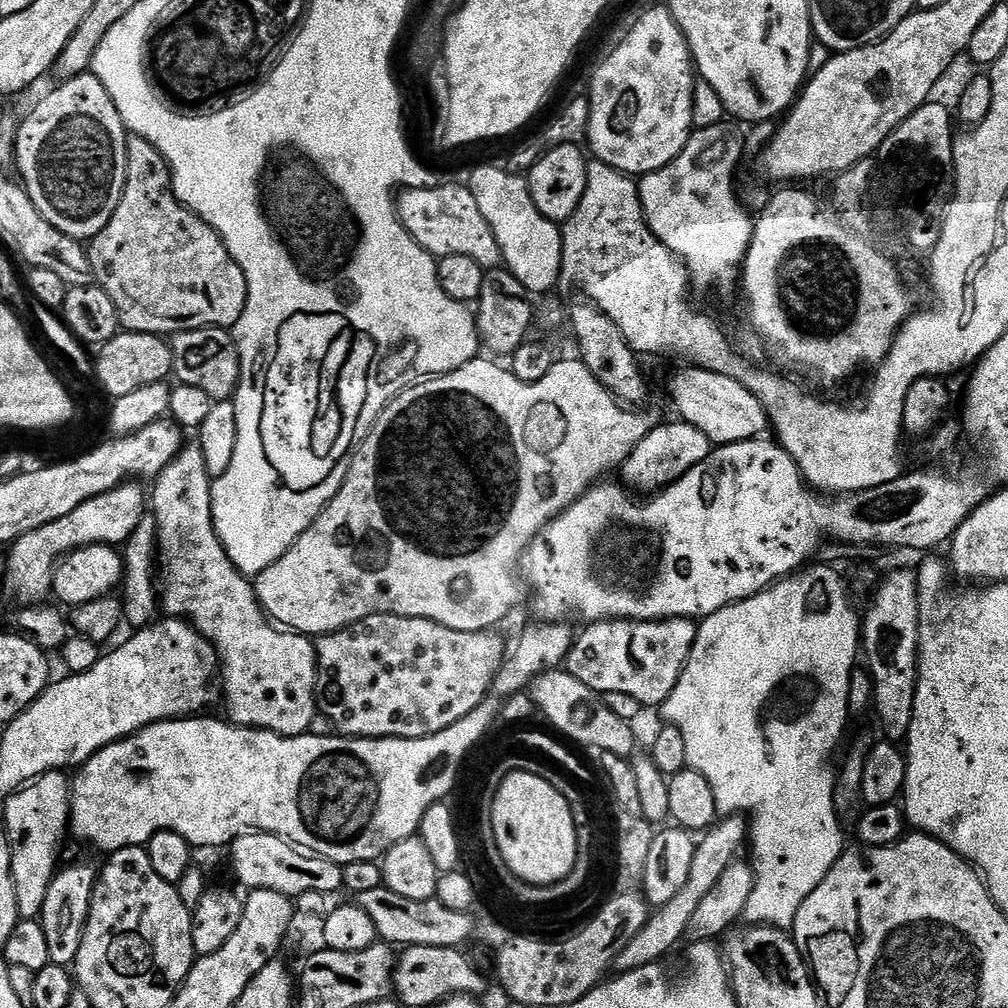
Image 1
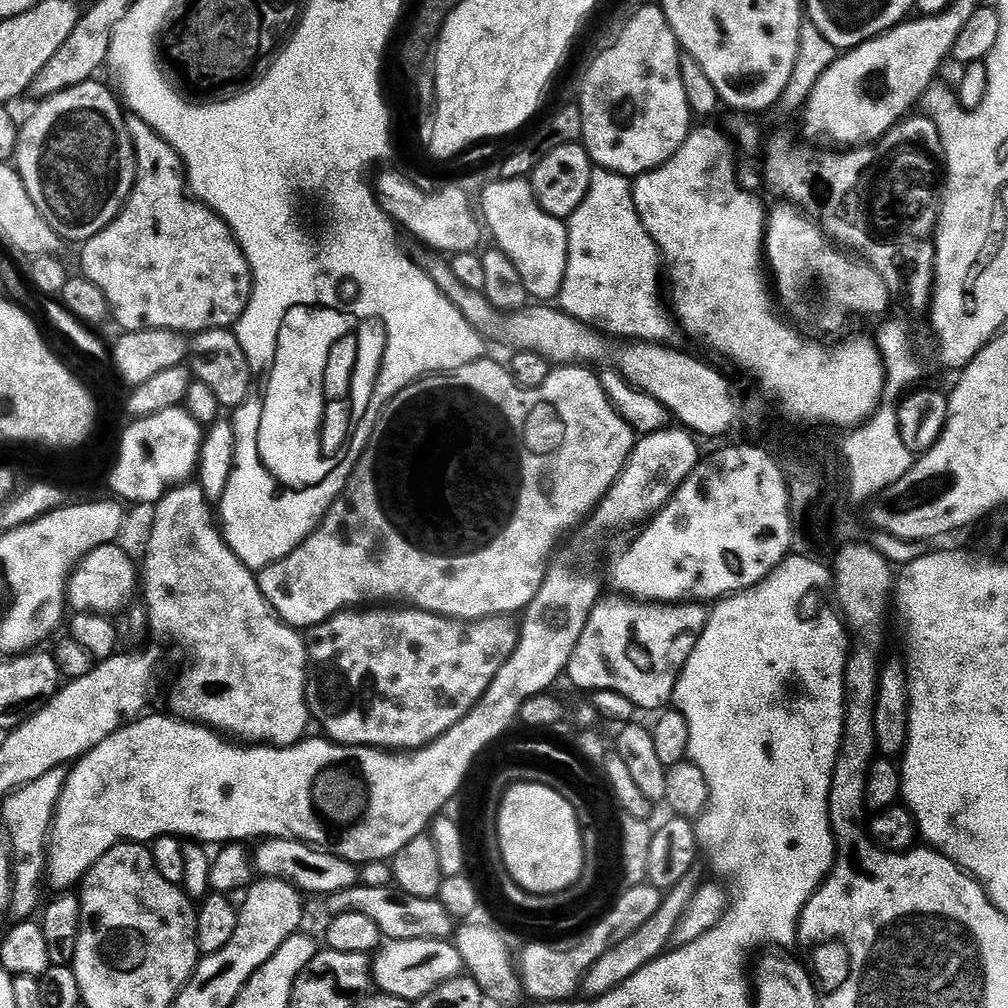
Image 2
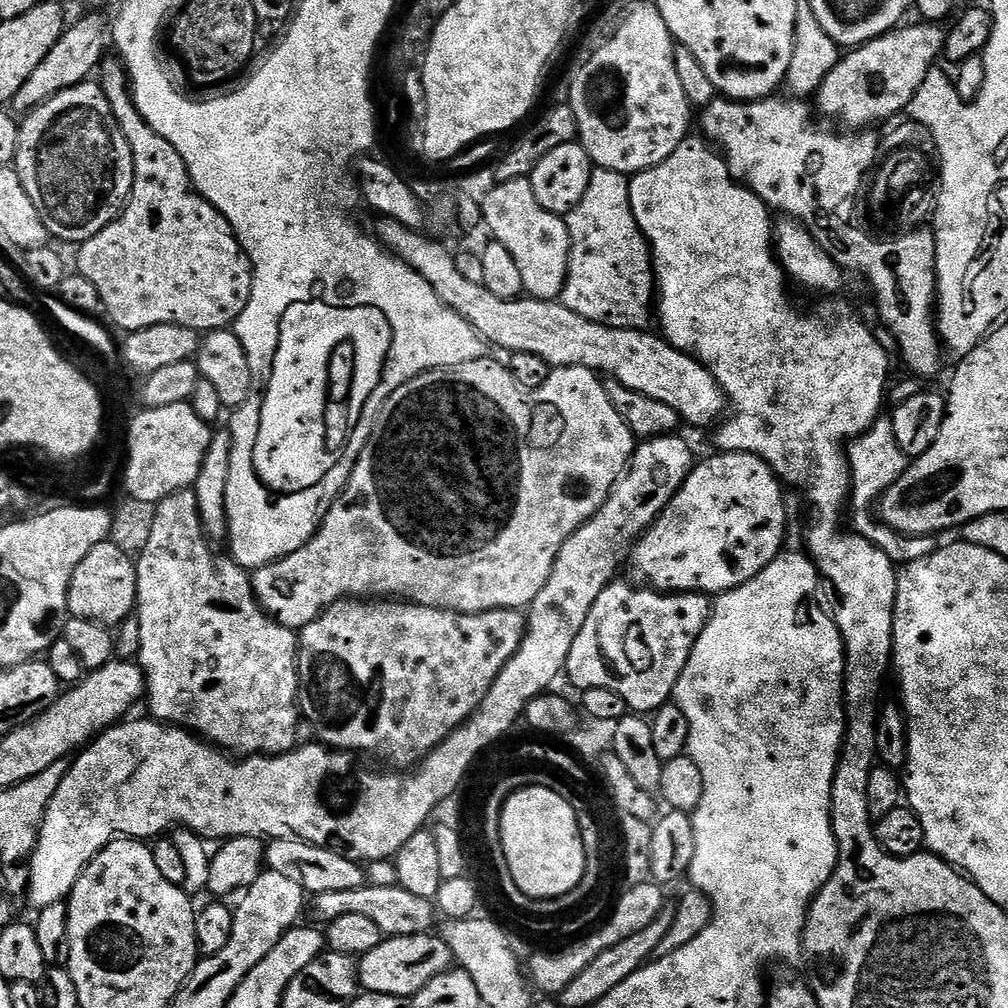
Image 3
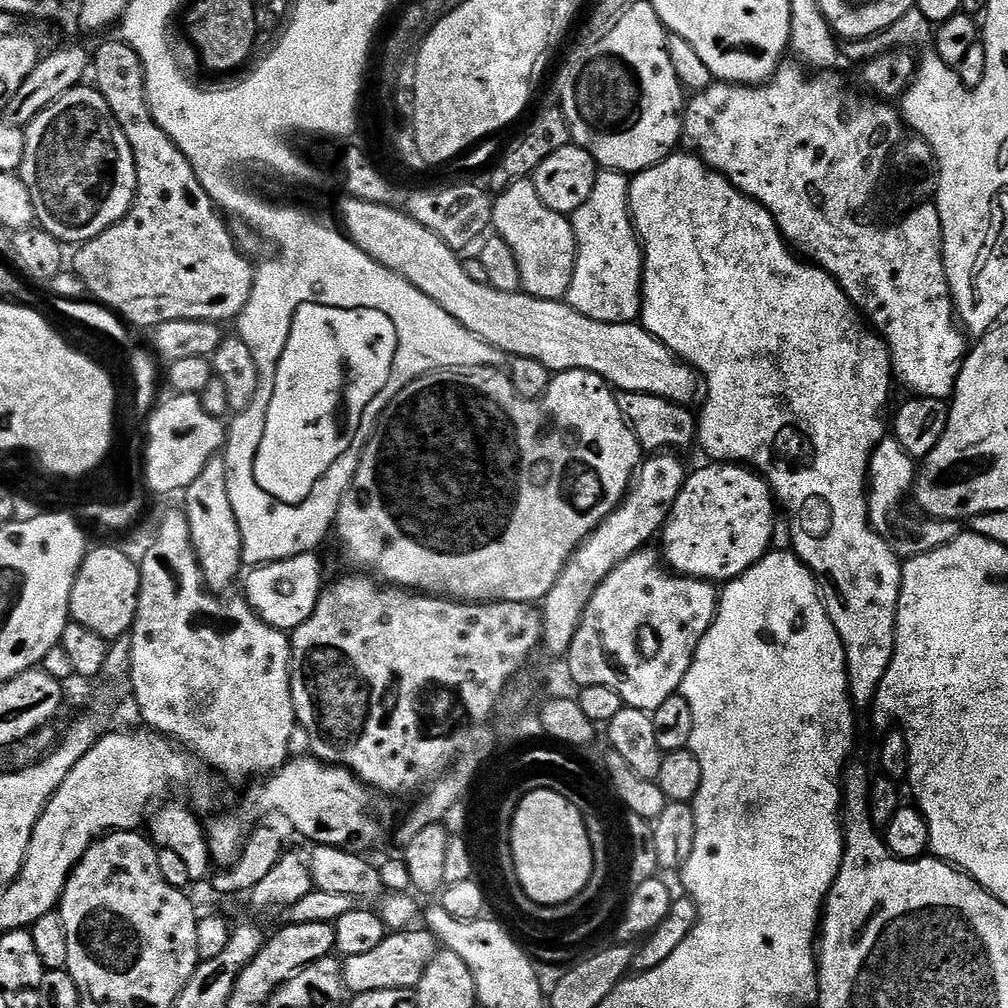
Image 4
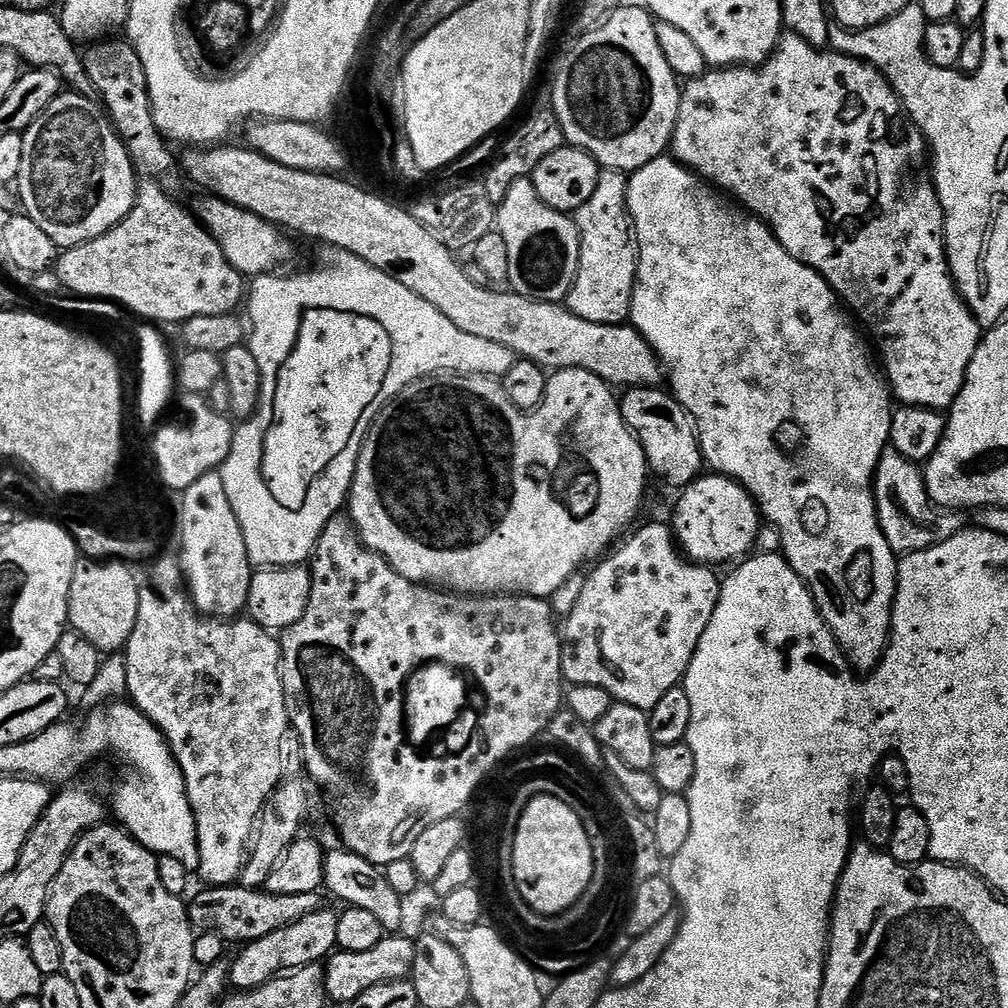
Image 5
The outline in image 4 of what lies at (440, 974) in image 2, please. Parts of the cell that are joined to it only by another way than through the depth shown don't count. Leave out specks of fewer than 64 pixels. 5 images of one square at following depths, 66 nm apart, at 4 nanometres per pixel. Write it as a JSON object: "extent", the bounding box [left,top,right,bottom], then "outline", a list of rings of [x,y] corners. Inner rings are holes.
{"extent":[343,930,438,993],"outline":[[[396,930],[385,935],[382,942],[378,942],[378,950],[370,950],[367,954],[354,954],[343,961],[344,986],[349,993],[373,992],[374,990],[402,990],[415,989],[417,982],[426,974],[426,966],[430,964],[438,951],[438,941],[427,930]]]}

